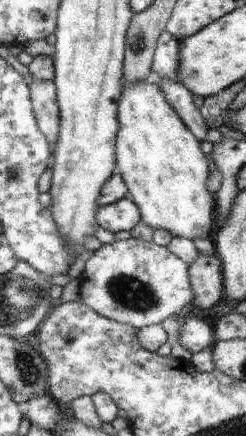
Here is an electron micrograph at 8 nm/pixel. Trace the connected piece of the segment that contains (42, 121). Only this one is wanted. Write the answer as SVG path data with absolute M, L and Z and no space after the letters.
M33 80L32 105L35 109L37 128L55 148L60 135L60 108L56 97L56 84L52 80Z

